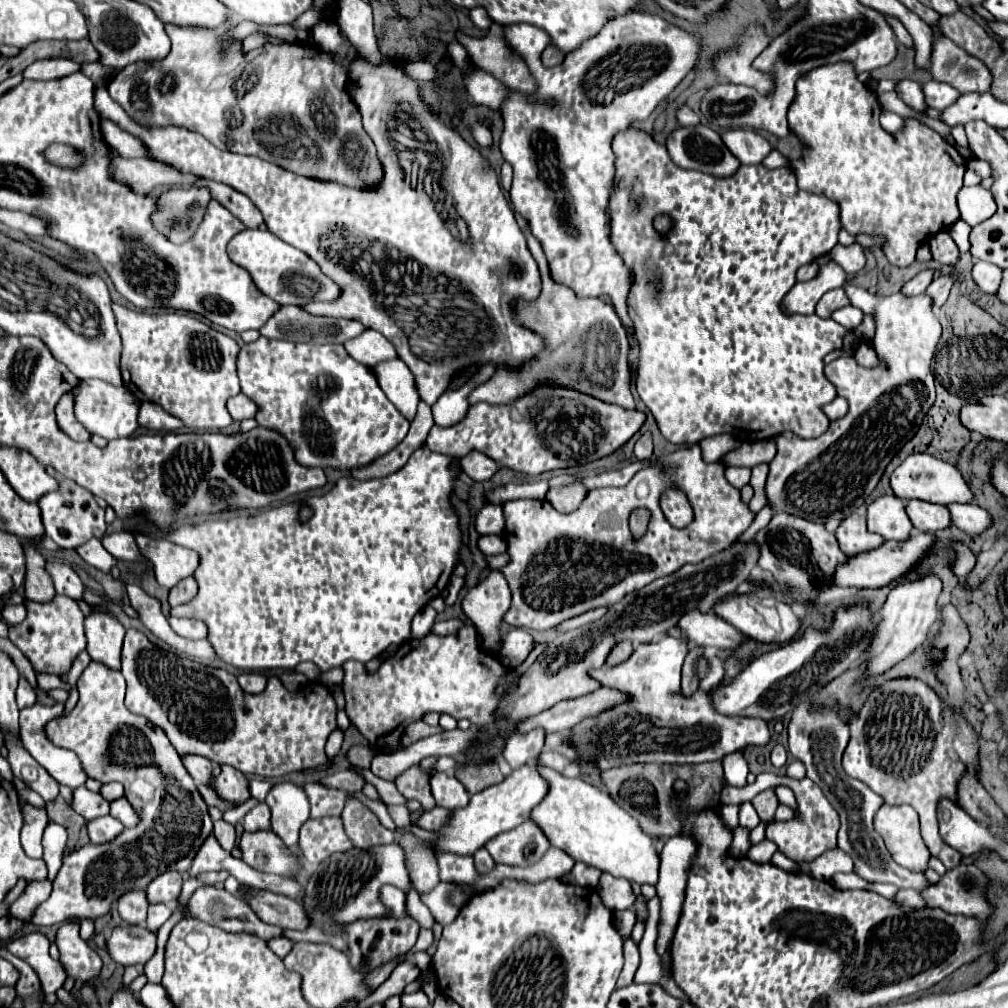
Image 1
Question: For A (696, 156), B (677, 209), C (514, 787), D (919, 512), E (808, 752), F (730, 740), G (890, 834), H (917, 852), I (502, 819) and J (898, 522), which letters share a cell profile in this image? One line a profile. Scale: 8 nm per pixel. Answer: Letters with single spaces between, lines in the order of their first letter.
A
B
C I
D
E
F
G H
J

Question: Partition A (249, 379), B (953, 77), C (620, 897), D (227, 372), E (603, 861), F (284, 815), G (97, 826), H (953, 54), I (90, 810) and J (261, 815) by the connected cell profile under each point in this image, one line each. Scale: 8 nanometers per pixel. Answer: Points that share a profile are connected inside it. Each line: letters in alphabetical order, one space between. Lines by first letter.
A
B H
C
D
E
F
G
I
J

